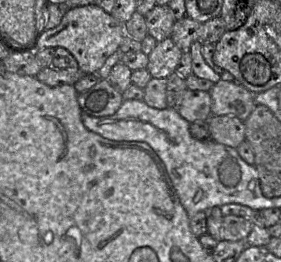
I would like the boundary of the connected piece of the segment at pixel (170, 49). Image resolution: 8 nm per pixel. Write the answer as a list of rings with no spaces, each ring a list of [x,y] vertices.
[[[170,37],[159,41],[148,55],[146,69],[153,78],[167,78],[178,66],[182,52]]]

